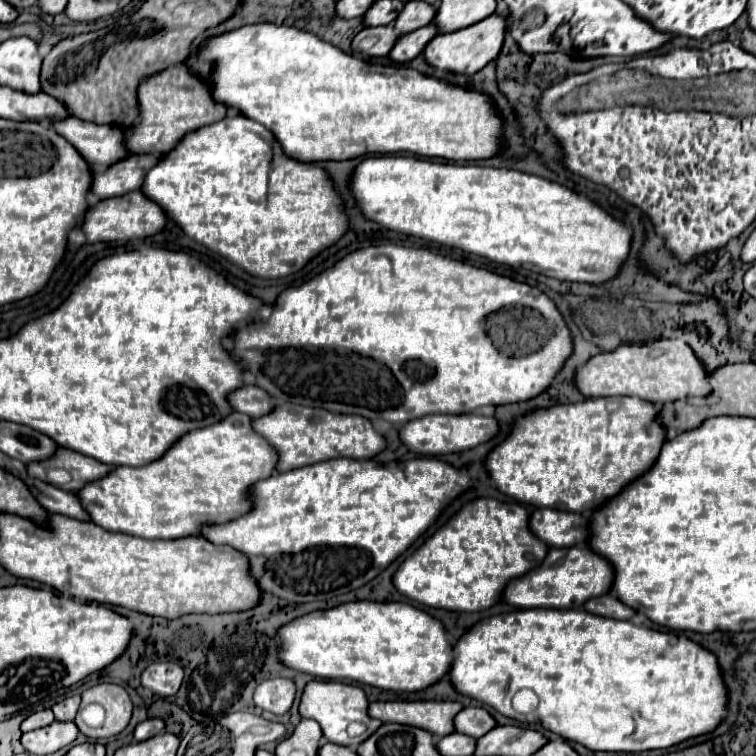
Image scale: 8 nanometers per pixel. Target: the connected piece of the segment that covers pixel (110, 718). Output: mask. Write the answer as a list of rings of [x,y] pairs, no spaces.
[[[98,684],[88,688],[82,694],[82,708],[88,704],[100,704],[106,710],[106,720],[100,728],[88,728],[84,722],[76,720],[80,732],[88,738],[110,738],[120,734],[128,726],[134,710],[128,692],[118,684]]]

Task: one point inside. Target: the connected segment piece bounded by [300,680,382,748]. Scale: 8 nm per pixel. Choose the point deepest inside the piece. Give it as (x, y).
(333, 705)

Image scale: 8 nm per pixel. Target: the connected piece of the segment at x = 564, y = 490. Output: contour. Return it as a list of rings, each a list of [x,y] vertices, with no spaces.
[[[634,396],[590,398],[578,404],[560,404],[548,410],[538,410],[520,418],[514,432],[490,452],[486,458],[486,468],[492,484],[518,502],[590,516],[592,510],[604,502],[604,498],[620,494],[620,490],[624,490],[632,478],[640,478],[640,474],[652,468],[652,462],[656,462],[660,456],[660,446],[664,440],[668,440],[668,432],[660,422],[660,408],[656,408],[652,402],[642,402]]]

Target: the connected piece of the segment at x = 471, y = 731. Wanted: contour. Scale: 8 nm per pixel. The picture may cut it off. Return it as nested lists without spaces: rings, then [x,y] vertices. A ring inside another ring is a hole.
[[[464,708],[454,718],[454,726],[456,726],[456,732],[482,738],[492,728],[496,728],[496,720],[486,708]]]

